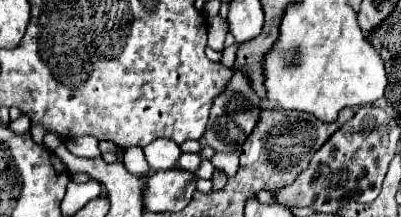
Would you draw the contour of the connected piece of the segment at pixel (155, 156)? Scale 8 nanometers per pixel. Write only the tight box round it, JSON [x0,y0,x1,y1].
[144,138,182,170]

